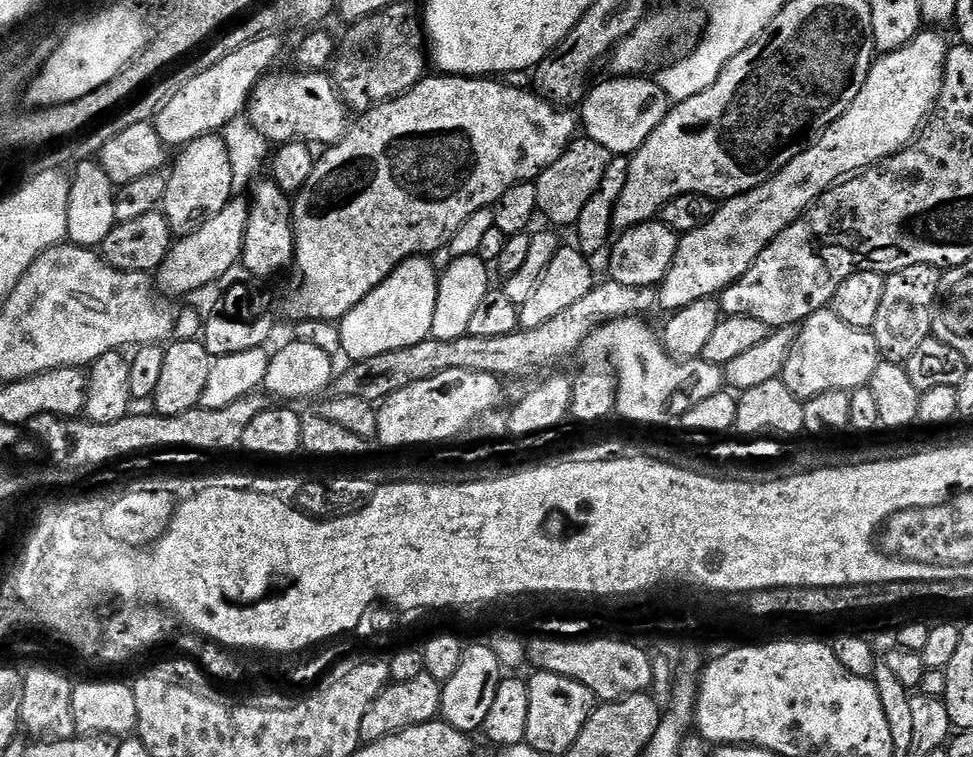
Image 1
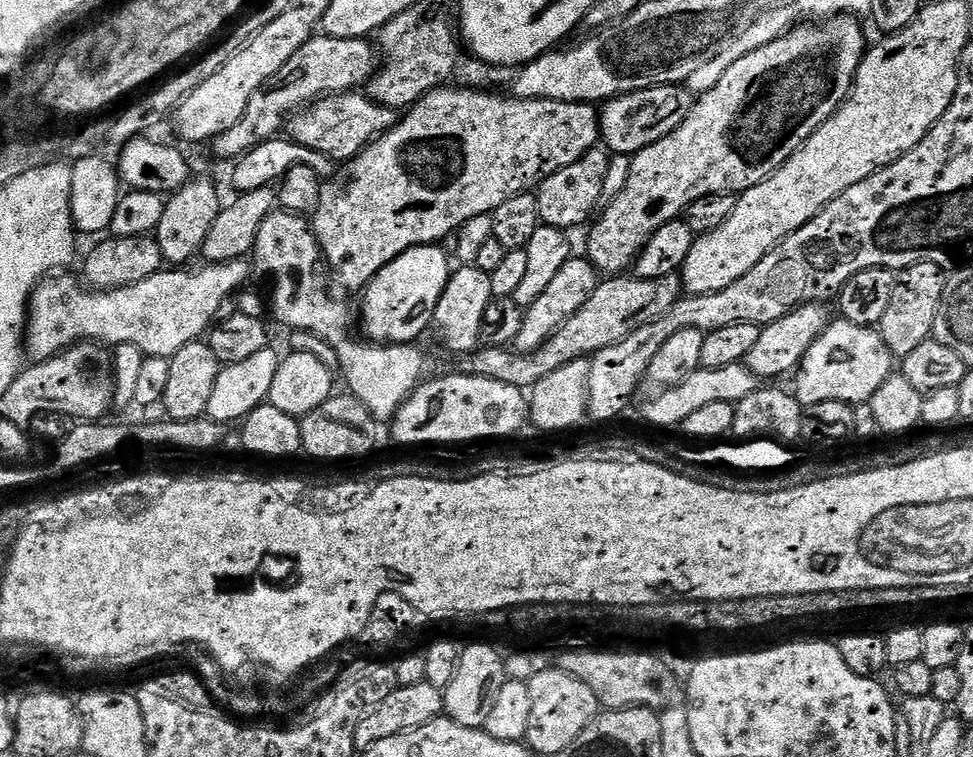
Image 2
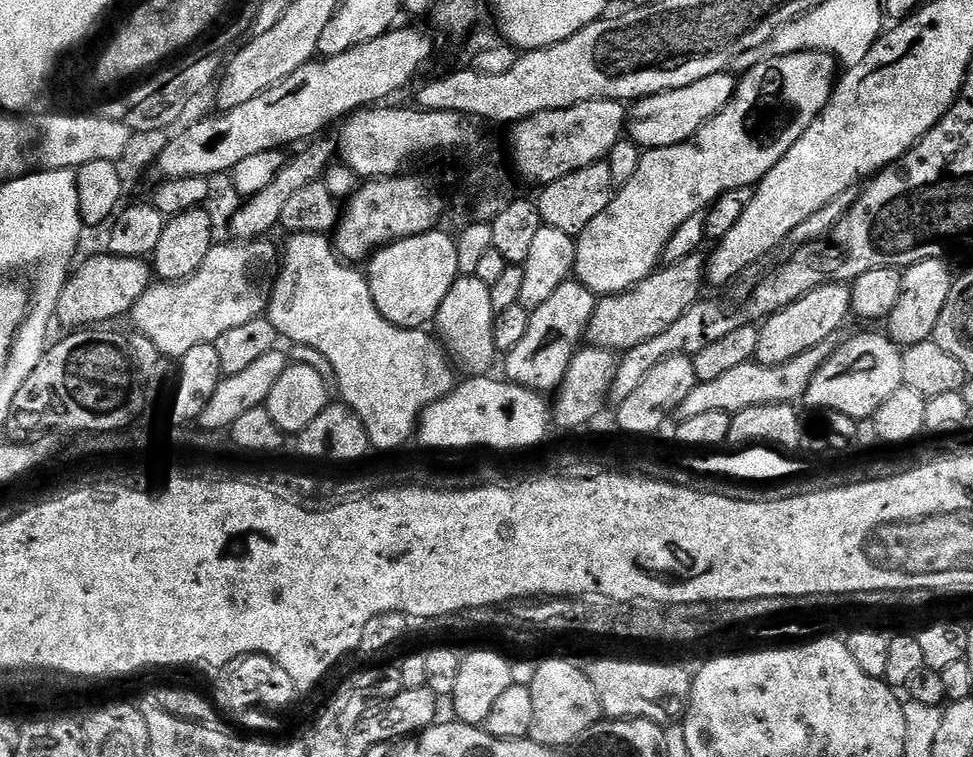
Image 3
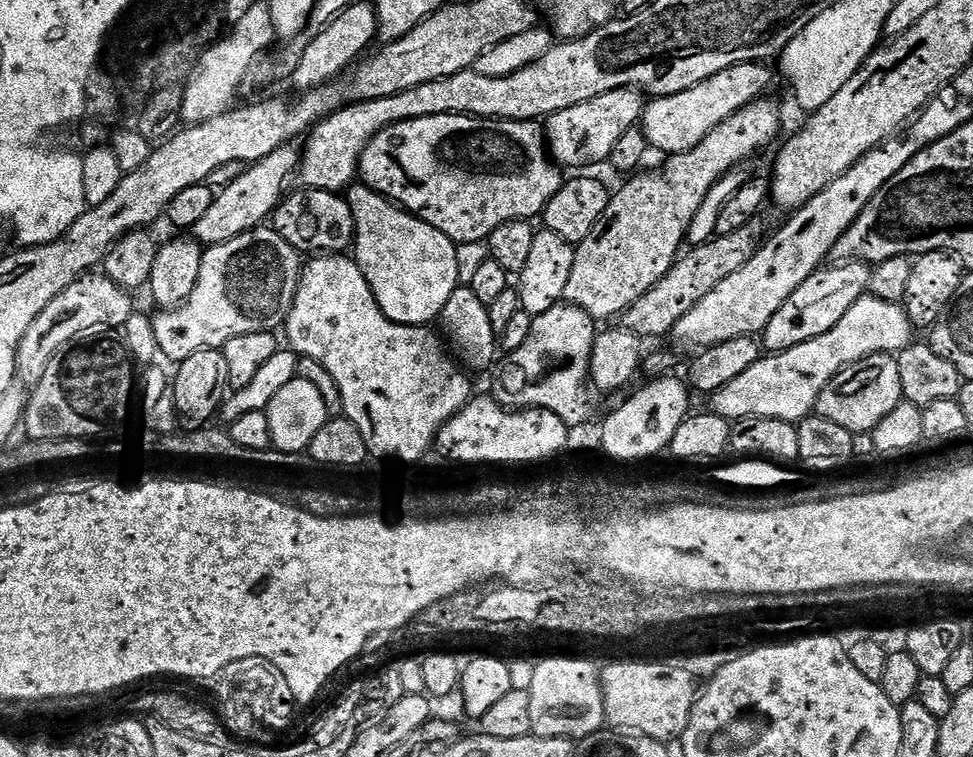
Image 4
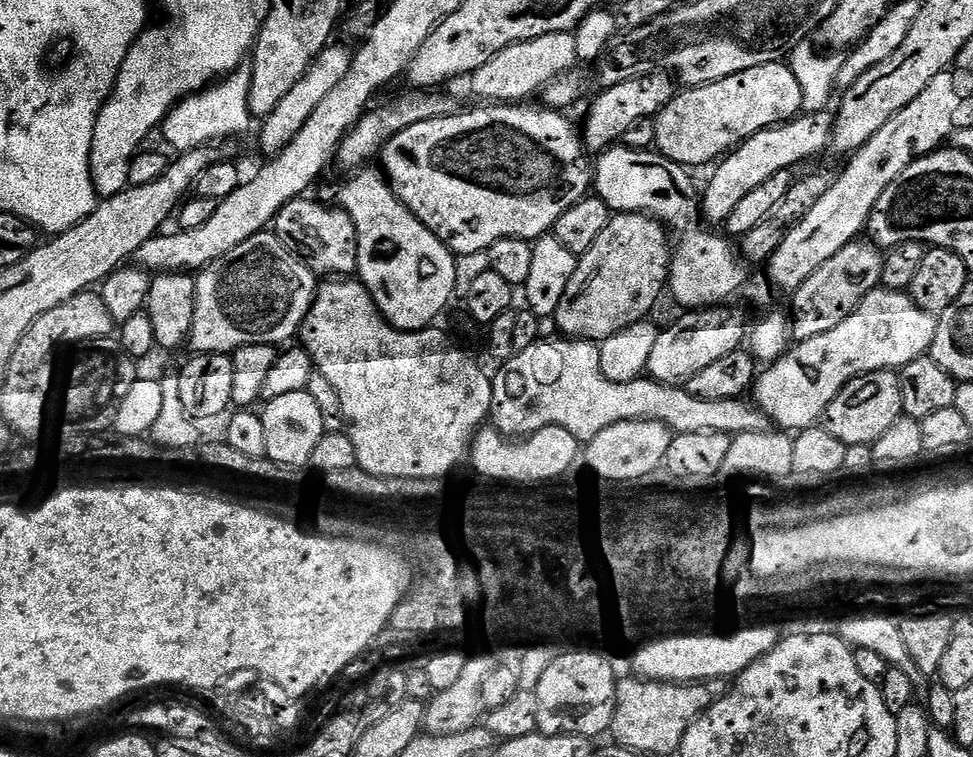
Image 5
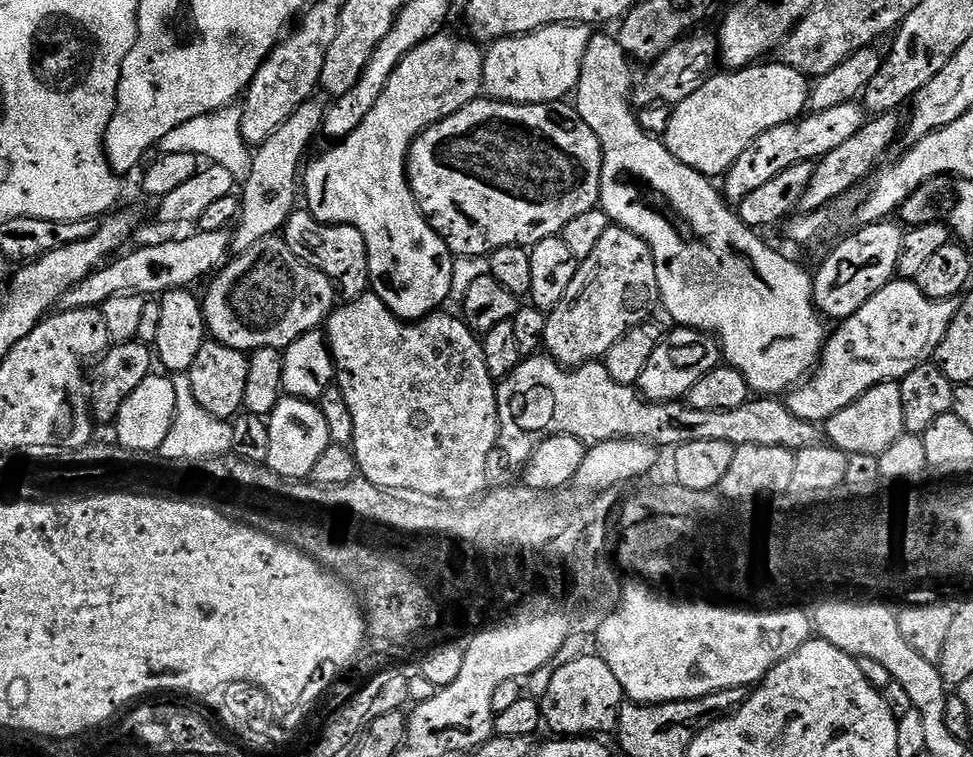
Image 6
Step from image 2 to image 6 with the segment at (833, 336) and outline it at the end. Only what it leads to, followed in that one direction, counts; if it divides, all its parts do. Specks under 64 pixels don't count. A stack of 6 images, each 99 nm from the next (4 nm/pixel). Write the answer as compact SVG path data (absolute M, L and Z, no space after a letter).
M887 380L884 384L866 390L862 398L850 402L850 406L846 406L844 410L838 410L838 414L824 421L822 432L827 443L842 449L849 456L866 454L878 458L886 450L890 450L890 446L894 446L894 442L898 442L900 436L905 435L902 390L899 383Z

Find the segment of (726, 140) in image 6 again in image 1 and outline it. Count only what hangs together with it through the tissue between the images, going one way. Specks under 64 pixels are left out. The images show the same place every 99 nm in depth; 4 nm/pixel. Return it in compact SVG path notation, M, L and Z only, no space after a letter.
M613 75L611 79L589 87L579 105L578 120L587 139L598 142L598 146L606 146L613 156L631 157L644 145L646 138L650 138L650 134L662 126L670 101L655 79L618 75Z

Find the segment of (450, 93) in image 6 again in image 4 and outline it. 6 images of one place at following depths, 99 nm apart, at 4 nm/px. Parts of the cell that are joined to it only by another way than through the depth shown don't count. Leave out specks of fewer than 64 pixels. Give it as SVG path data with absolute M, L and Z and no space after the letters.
M363 182L347 189L356 223L354 259L362 270L382 314L395 324L428 326L439 321L440 311L460 284L457 245L442 230L434 230L410 212L370 190Z

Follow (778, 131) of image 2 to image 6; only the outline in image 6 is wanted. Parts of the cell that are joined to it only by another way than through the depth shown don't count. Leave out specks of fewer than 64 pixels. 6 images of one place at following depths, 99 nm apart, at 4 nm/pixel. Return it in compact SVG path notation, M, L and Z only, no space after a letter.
M610 226L602 234L598 246L594 246L590 258L579 261L574 282L566 289L562 302L547 313L543 351L566 368L579 368L582 364L599 361L634 326L653 315L652 307L660 304L658 274L654 270L654 254L650 246L638 234L619 226Z

